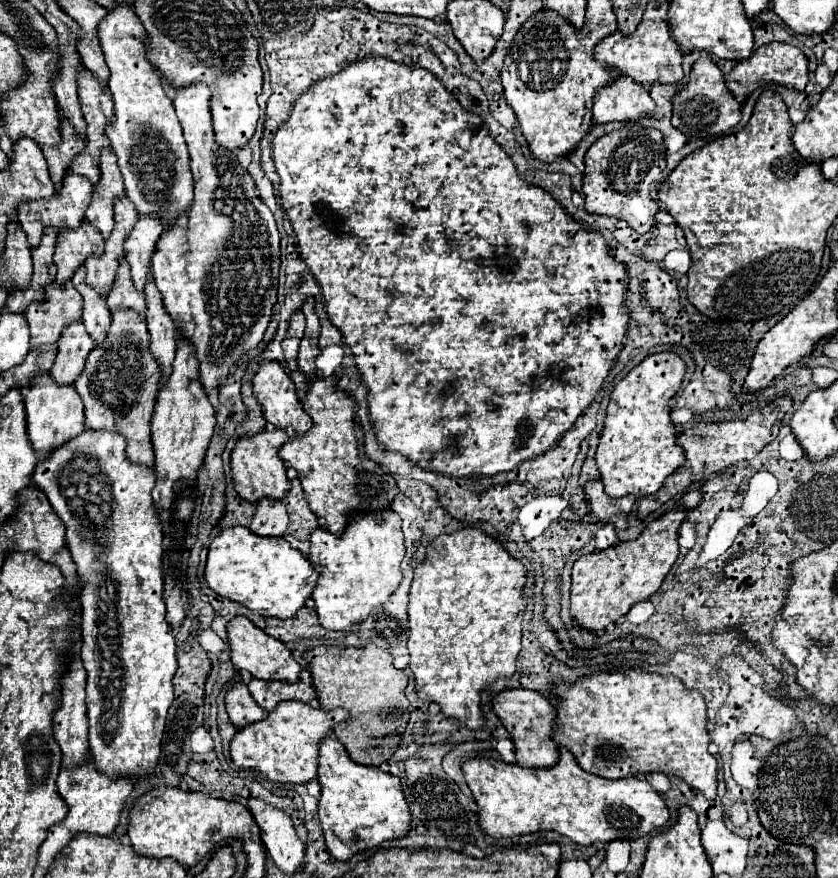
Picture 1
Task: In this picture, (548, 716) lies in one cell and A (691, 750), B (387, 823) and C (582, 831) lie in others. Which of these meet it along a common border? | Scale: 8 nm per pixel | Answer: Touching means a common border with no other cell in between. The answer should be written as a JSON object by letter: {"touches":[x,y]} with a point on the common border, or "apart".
{"A":{"touches":[553,722]},"B":"apart","C":{"touches":[543,766]}}

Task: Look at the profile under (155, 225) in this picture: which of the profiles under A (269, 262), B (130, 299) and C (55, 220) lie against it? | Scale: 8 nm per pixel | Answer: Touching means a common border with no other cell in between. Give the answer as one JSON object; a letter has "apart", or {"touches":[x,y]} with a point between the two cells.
{"A":{"touches":[154,249]},"B":{"touches":[131,276]},"C":"apart"}

